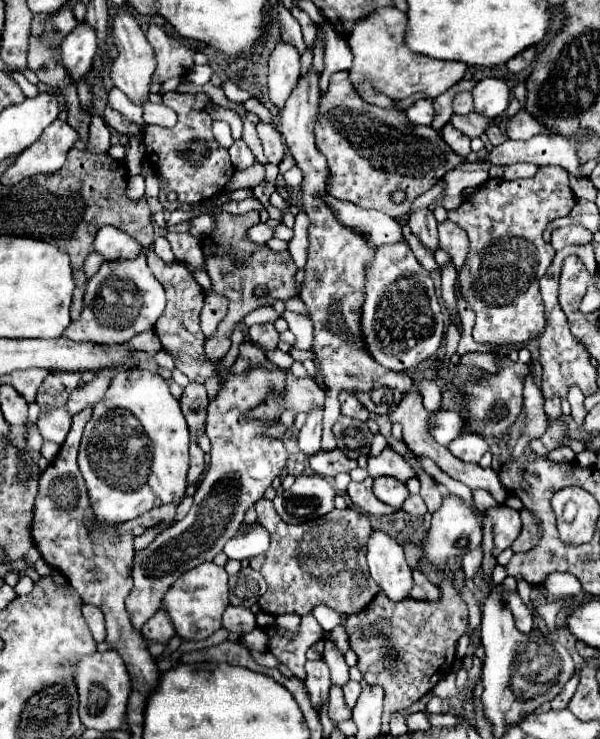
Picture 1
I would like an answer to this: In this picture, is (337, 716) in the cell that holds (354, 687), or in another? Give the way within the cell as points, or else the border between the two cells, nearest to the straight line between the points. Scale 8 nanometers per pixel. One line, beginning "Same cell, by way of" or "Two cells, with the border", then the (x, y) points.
Two cells, with the border (342, 687), (342, 691), (348, 709), (352, 709)

